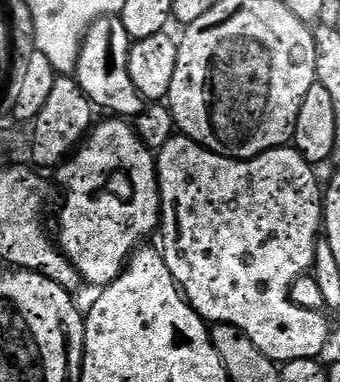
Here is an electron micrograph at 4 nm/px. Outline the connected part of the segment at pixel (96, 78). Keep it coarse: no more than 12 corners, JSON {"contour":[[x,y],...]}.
{"contour":[[119,16],[97,19],[80,49],[76,78],[114,117],[136,117],[132,40]]}

